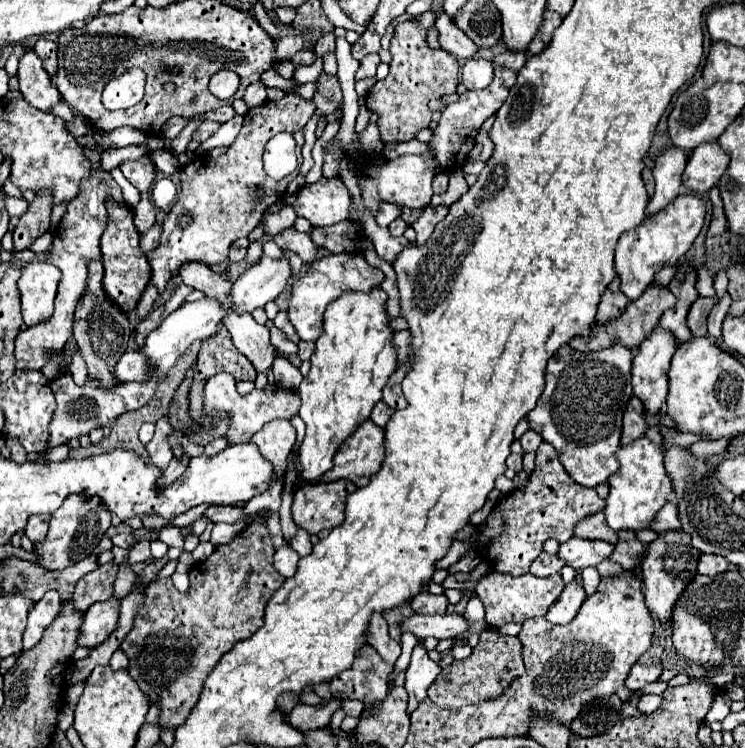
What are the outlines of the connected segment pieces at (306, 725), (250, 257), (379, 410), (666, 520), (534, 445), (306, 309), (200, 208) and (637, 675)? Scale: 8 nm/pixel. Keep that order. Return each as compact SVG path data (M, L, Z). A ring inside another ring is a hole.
M332 697L330 701L324 701L320 705L304 705L304 703L300 705L298 703L286 721L300 731L326 727L326 725L330 725L334 711L340 707L342 707L342 699L336 699L336 697Z
M264 235L262 239L258 239L258 241L248 245L248 253L246 253L246 263L248 265L254 265L254 263L260 261L260 257L262 257L262 243L268 241L268 239L274 239L274 235Z
M380 401L380 403L376 403L376 407L372 409L370 419L372 419L378 427L384 427L384 425L388 423L388 419L392 417L392 413L394 413L394 409L388 407L384 401Z
M672 495L668 499L668 503L658 511L652 527L658 533L668 533L668 531L682 531L682 523L680 523L680 515L676 511L676 495Z
M526 431L522 437L520 437L520 443L522 443L522 447L524 447L524 451L526 453L530 453L530 451L536 451L538 449L538 445L542 443L542 439L540 439L540 433L536 433L536 431Z
M336 253L328 255L322 259L316 259L304 277L300 277L294 283L292 289L292 299L290 299L290 321L300 335L302 341L316 341L322 335L322 321L324 321L324 311L326 307L336 301L342 293L348 291L360 291L368 293L374 287L380 287L384 281L384 273L372 265L362 255L348 255L348 253Z
M286 93L278 101L266 101L260 107L248 111L240 135L224 155L216 159L198 157L180 169L182 185L178 201L164 219L164 231L158 249L148 253L152 281L158 287L158 291L164 291L166 281L178 271L182 263L204 261L208 265L214 265L226 261L230 245L240 237L248 237L248 233L262 219L265 210L286 193L288 183L296 177L293 174L282 181L268 177L262 160L266 141L282 131L292 134L300 131L314 111L316 105L310 99L300 97L298 93ZM258 185L262 185L266 191L266 197L263 197L261 202L252 201L252 193ZM180 215L190 215L192 221L188 227L180 227Z
M636 663L636 665L630 669L630 675L628 675L628 679L626 679L626 687L630 687L632 691L640 691L640 689L644 689L648 683L656 681L660 675L662 675L662 669L660 669L660 667Z

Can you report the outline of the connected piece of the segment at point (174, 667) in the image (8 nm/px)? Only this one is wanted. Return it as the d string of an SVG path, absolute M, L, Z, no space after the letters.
M254 522L230 543L218 545L210 559L194 565L188 593L178 593L171 577L158 579L144 589L144 603L120 649L130 659L132 679L150 701L160 705L162 727L182 725L220 657L236 641L248 639L262 627L264 607L284 583L284 577L272 567L274 552L264 523Z

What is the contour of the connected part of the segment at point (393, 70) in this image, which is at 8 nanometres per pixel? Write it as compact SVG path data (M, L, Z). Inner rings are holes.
M422 13L412 21L404 21L396 27L394 37L390 41L390 75L384 81L378 81L366 95L366 107L378 115L380 137L384 145L402 143L416 137L416 133L430 125L432 111L428 109L428 101L458 87L460 65L454 55L444 49L432 49L426 43L428 29L434 25L434 13Z

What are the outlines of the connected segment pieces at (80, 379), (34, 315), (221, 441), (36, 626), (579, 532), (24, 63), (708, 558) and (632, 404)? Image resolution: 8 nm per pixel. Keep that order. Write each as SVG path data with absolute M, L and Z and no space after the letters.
M74 349L74 351L72 351L70 373L74 375L74 381L76 381L78 385L82 385L82 383L86 381L86 377L88 377L88 373L86 373L86 363L84 363L84 359L82 359L82 355L80 355L80 349Z
M32 261L22 269L18 289L22 295L22 315L28 327L46 321L54 311L60 269L46 261Z
M218 437L218 439L210 441L210 443L204 447L204 453L206 453L206 455L216 455L216 453L224 451L226 447L228 447L228 439L226 439L226 437Z
M54 589L46 591L46 595L32 607L28 615L28 625L24 631L24 651L32 649L42 639L44 629L52 623L58 609L60 609L60 593Z
M596 513L596 515L582 519L576 525L574 535L580 537L580 539L600 539L600 541L606 541L606 543L612 543L612 545L618 543L618 533L608 527L604 513Z
M34 51L26 53L20 59L18 77L20 77L20 91L24 99L36 109L50 111L54 105L62 101L60 91L52 85L52 77L48 75L48 71L44 71L40 57Z
M700 555L700 563L698 563L698 573L702 575L720 575L728 569L728 561L722 555Z
M632 397L628 401L628 407L622 417L622 443L620 445L630 445L632 441L640 439L648 429L646 417L644 417L644 407L638 397Z

